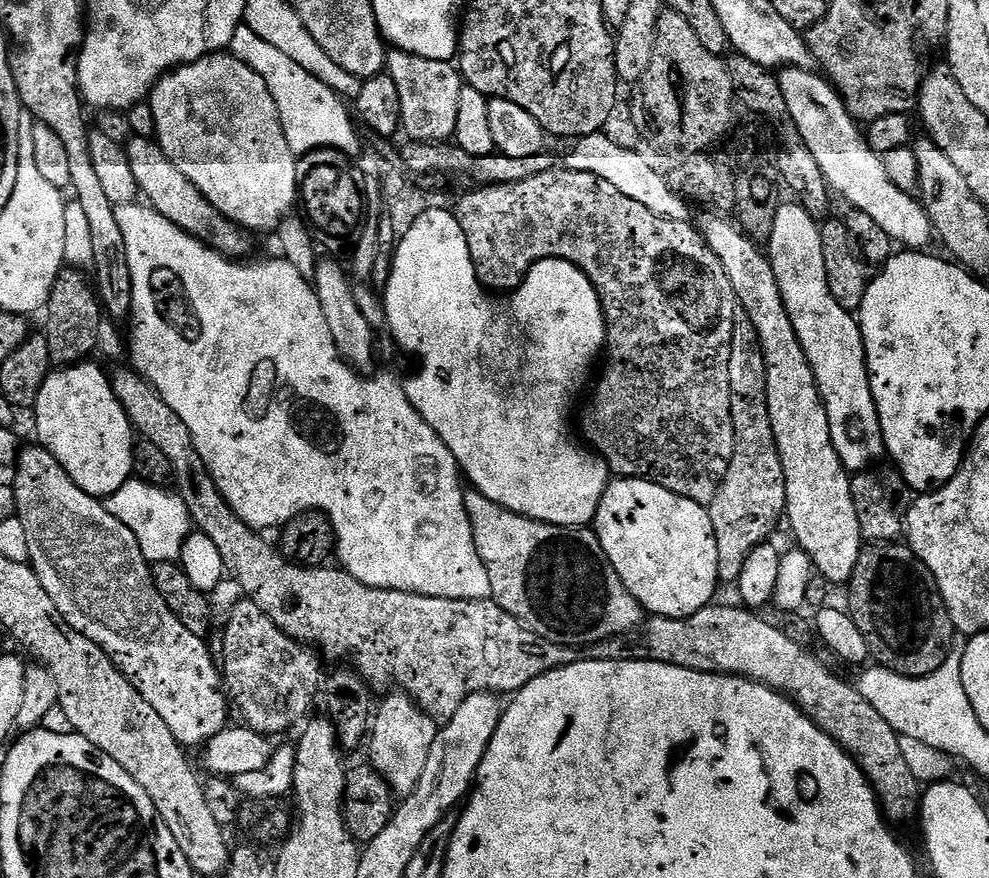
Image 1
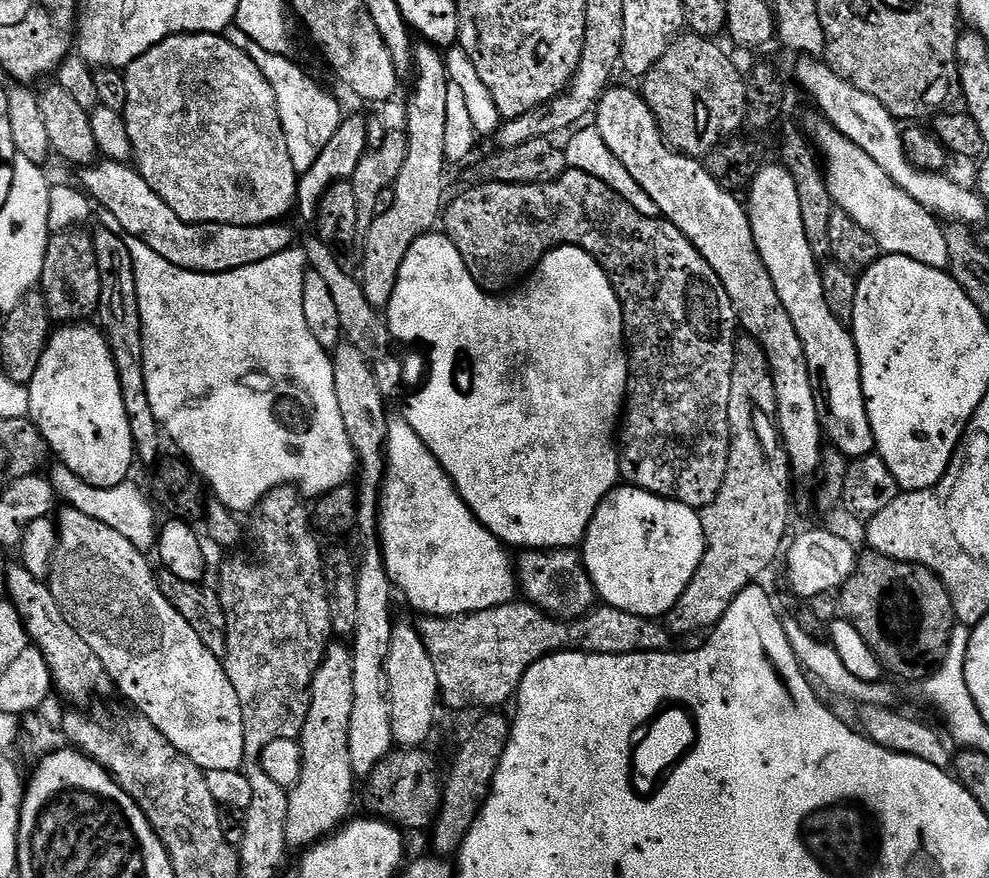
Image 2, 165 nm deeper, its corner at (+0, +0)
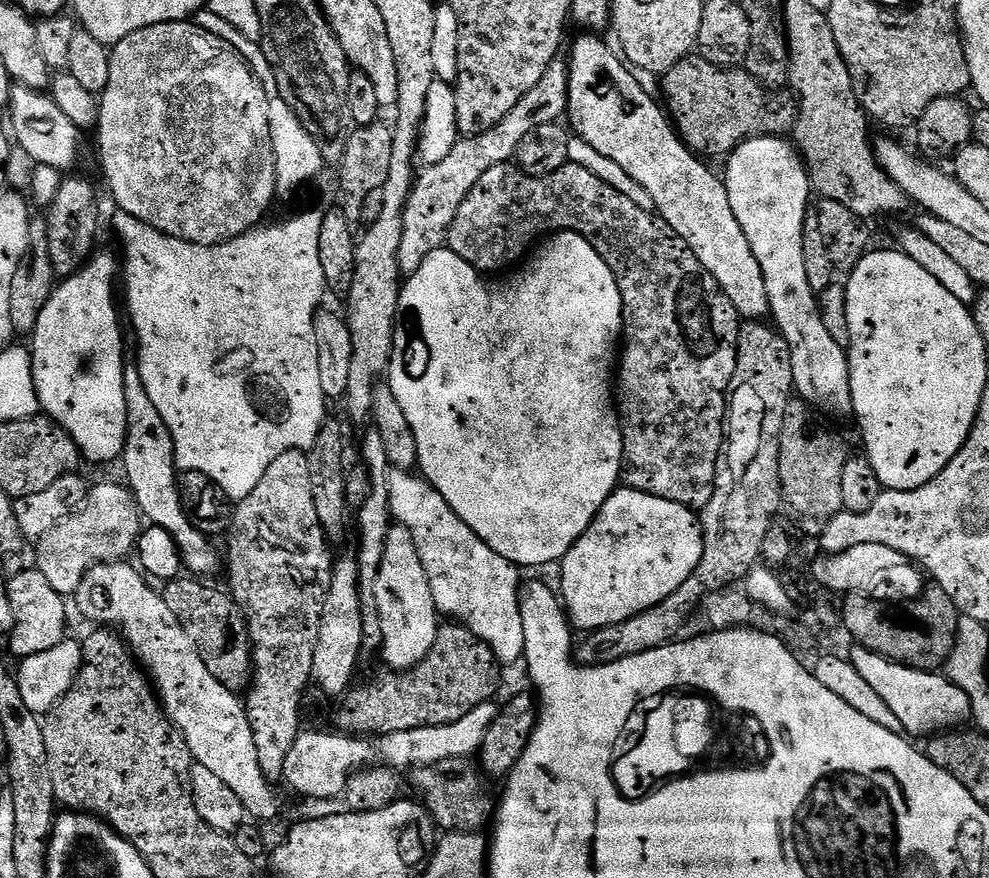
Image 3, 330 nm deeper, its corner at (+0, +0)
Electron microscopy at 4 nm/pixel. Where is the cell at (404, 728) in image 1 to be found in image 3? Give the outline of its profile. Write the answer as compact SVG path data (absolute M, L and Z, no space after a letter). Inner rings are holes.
M393 523L388 529L386 550L382 550L382 566L378 566L378 582L374 582L374 602L378 606L378 622L382 626L382 657L389 669L407 670L416 668L434 650L436 635L440 632L441 617L436 611L434 594L430 594L430 578L426 578L426 570L422 566L422 558L418 558L418 546L414 546L414 538L401 524Z

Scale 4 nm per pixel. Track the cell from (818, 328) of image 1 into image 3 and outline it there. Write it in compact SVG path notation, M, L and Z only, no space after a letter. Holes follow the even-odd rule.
M756 134L743 140L727 157L726 163L728 176L725 175L723 181L730 198L730 210L734 210L734 218L738 218L738 226L742 226L742 234L746 234L746 242L750 242L750 250L754 250L754 258L758 258L758 266L762 268L762 278L766 280L766 294L770 298L768 310L771 319L780 335L784 337L784 341L790 346L792 387L795 395L825 417L851 417L852 395L848 354L845 348L834 342L834 338L830 338L826 325L822 323L820 301L817 293L812 292L810 284L806 282L806 269L802 263L804 213L810 208L808 169L804 167L799 151L787 139L767 134Z

